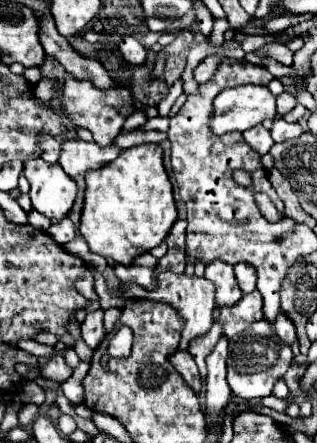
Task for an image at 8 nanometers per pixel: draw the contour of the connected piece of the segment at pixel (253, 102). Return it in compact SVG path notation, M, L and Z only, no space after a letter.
M246 84L246 86L236 86L236 88L228 88L222 90L216 100L214 100L214 116L210 122L210 128L214 134L228 134L228 132L244 132L260 122L264 122L266 118L276 118L276 96L266 88L266 86L256 86L256 84Z

